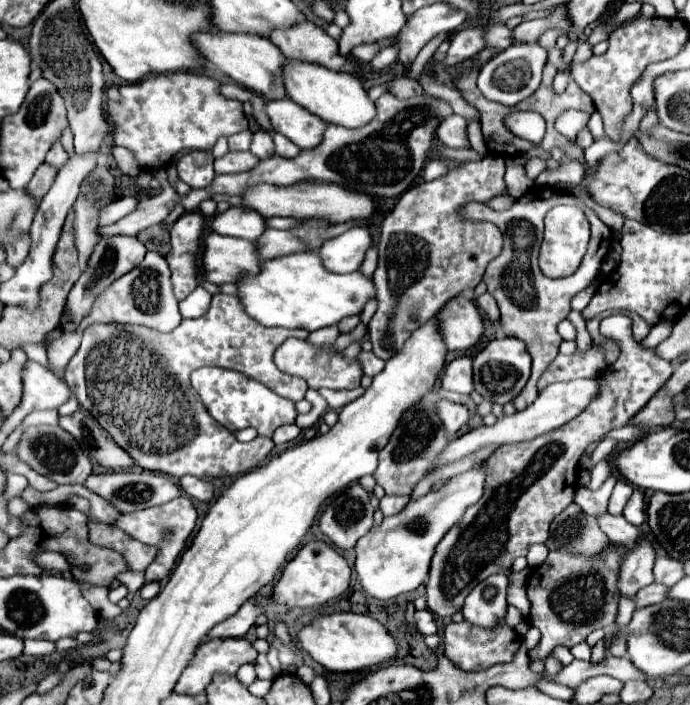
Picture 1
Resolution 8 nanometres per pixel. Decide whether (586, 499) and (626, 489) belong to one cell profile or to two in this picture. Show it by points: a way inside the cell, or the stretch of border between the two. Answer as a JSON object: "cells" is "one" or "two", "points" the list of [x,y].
{"cells":"two","points":[[607,512],[610,497],[612,496],[614,487],[616,486],[616,483],[619,481],[619,478]]}

